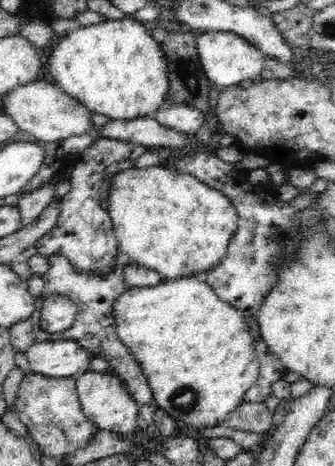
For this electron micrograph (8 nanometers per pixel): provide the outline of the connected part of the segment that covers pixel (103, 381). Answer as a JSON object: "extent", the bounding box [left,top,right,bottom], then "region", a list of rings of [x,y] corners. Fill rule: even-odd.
{"extent":[76,369,141,438],"region":[[[88,369],[88,372],[76,377],[76,389],[84,415],[96,424],[99,430],[118,433],[121,438],[136,437],[136,421],[141,406],[134,401],[125,387],[125,381],[117,373],[108,374]]]}

